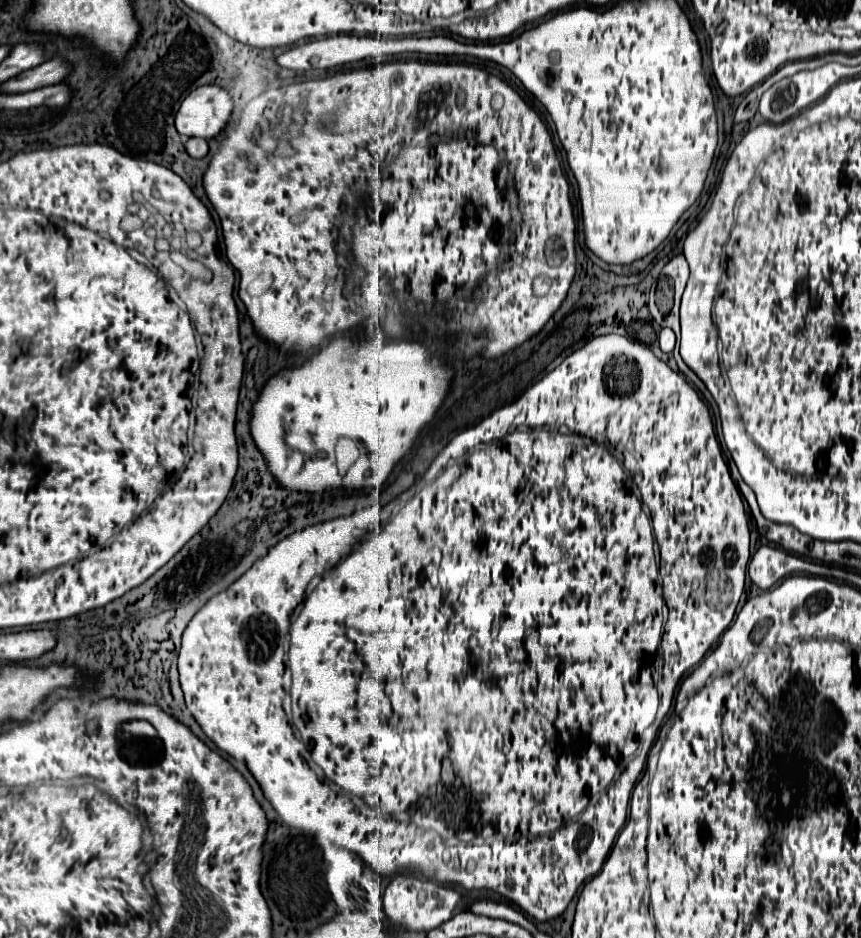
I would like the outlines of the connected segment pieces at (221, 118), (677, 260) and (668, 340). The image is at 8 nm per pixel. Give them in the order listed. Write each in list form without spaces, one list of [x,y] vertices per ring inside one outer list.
[[[202,85],[182,101],[176,113],[176,129],[184,137],[212,139],[226,127],[230,113],[230,93],[218,85]]]
[[[676,255],[668,265],[664,265],[662,273],[674,281],[674,295],[680,297],[686,287],[686,281],[688,281],[688,263],[686,263],[684,255]]]
[[[662,329],[660,335],[658,335],[658,341],[660,341],[660,349],[664,353],[670,353],[674,349],[674,331],[672,329]]]

